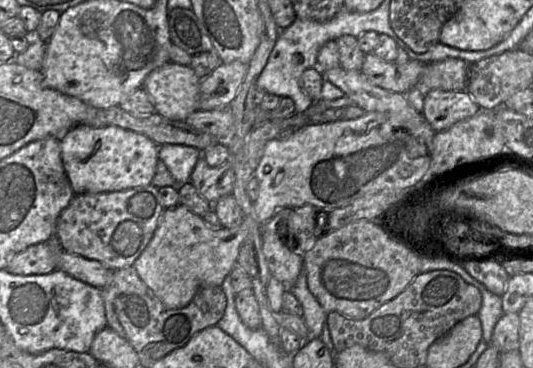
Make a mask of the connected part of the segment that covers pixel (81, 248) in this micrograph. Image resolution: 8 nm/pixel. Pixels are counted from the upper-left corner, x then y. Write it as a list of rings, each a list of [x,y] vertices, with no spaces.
[[[153,184],[123,191],[77,194],[59,215],[55,237],[64,251],[97,260],[107,268],[117,271],[134,264],[152,239],[164,210],[159,188]]]

